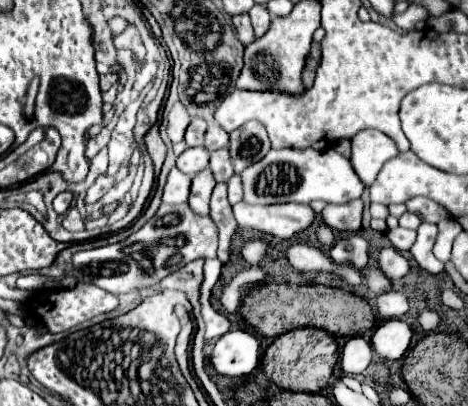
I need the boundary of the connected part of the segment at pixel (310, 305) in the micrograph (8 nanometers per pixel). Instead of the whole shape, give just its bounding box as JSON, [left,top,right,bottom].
[227,283,375,348]

